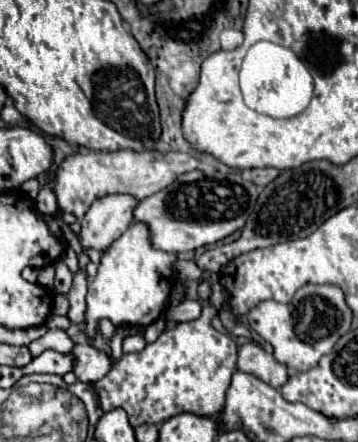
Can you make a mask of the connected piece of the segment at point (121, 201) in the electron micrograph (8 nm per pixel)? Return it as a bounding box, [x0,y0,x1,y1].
[81,194,137,250]

